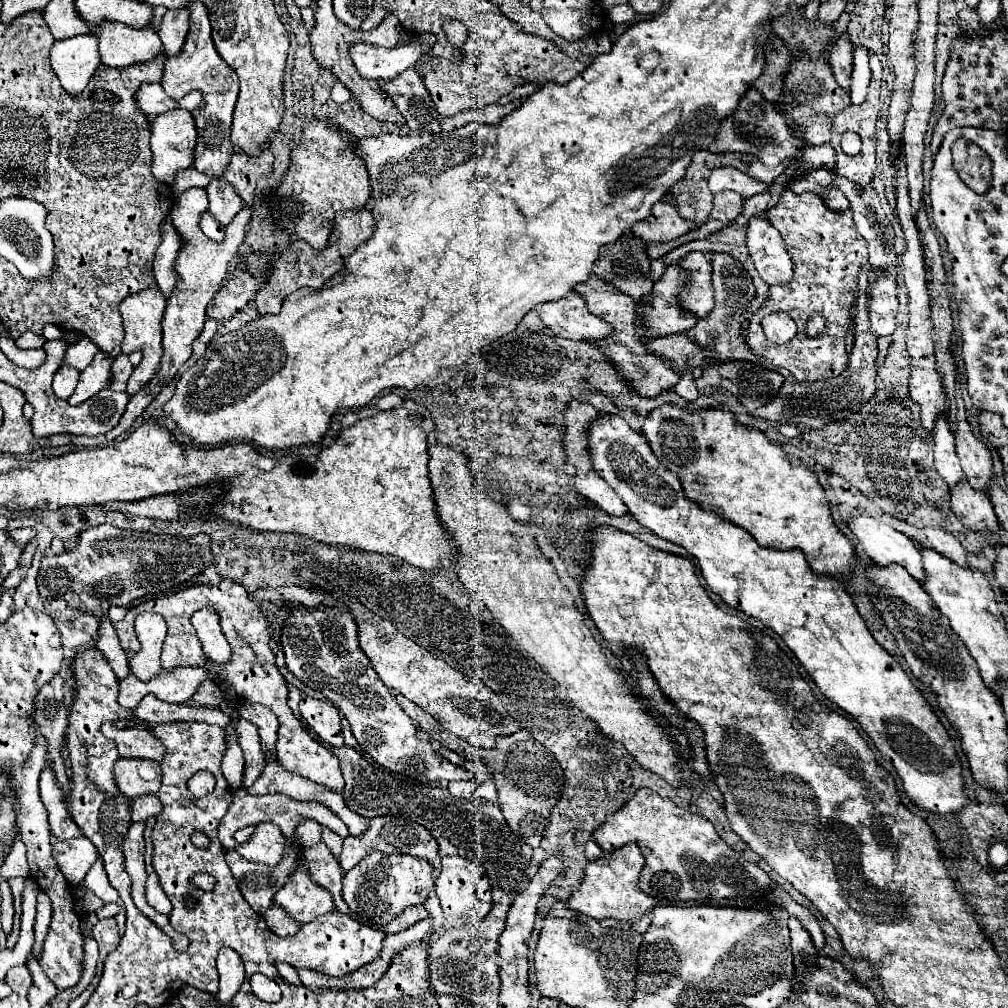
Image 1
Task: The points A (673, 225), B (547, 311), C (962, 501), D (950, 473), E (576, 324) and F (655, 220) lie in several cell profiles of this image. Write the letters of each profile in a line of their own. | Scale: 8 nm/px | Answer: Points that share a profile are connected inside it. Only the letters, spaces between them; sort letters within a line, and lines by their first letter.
A F
B E
C
D

